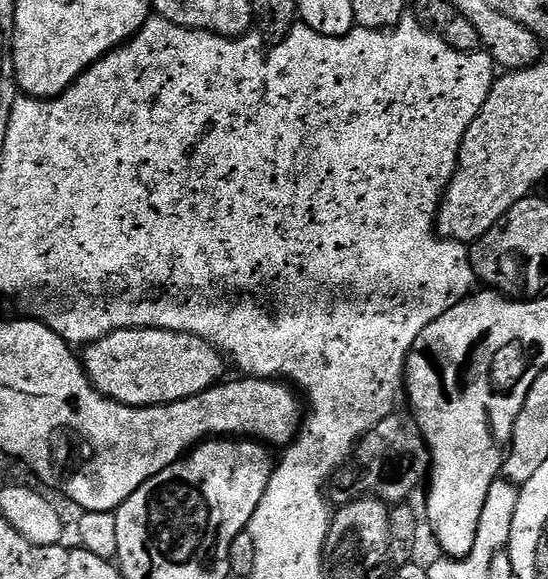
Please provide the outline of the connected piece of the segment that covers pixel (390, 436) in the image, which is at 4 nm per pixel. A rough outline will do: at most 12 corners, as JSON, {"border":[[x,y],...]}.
{"border":[[412,413],[355,443],[334,503],[405,504],[431,474]]}

